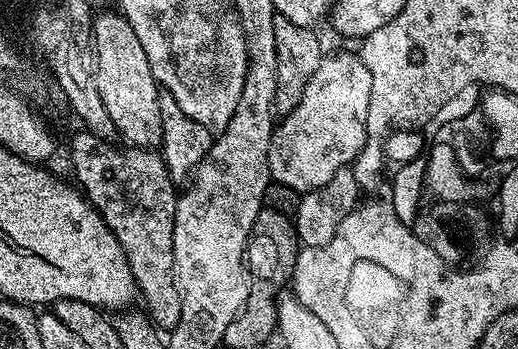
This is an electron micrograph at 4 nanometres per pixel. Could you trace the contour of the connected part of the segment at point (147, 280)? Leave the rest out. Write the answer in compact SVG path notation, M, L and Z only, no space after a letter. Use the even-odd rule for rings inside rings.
M86 129L80 132L71 143L71 163L79 178L78 186L117 237L151 322L156 328L170 333L181 318L181 298L174 284L173 231L177 190L171 184L173 176L158 150L118 151L110 147L112 144L108 140L92 135Z

